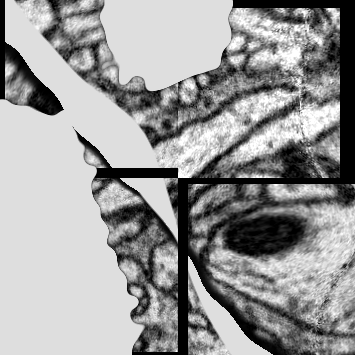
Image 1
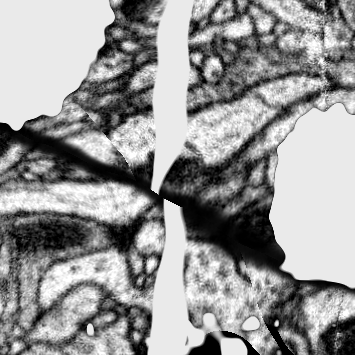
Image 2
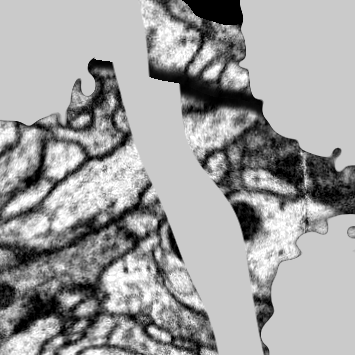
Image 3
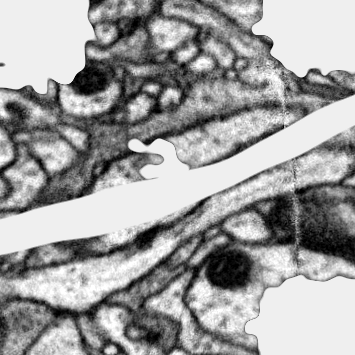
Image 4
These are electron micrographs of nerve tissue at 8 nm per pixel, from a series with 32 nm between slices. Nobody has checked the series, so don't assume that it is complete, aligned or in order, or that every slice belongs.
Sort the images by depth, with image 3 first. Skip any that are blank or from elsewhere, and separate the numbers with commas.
3, 1, 2, 4

